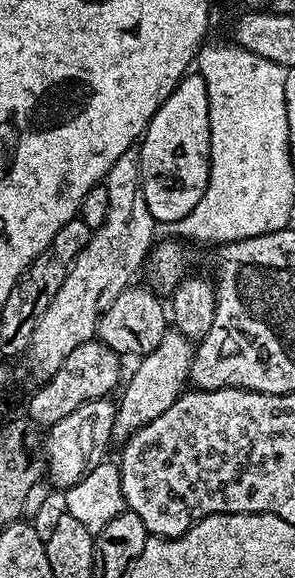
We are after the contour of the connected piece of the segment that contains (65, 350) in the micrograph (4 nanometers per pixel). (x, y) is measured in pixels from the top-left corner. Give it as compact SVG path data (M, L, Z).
M137 152L120 155L106 173L104 184L108 191L108 219L91 232L86 246L71 261L60 291L56 291L52 303L48 303L48 311L40 315L36 331L32 331L30 346L26 348L24 362L35 382L41 383L56 375L60 363L64 363L80 343L95 340L100 315L116 295L127 289L138 268L141 265L143 268L151 256L156 222L144 199Z

